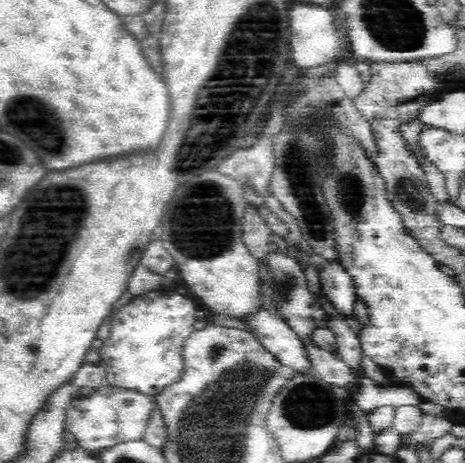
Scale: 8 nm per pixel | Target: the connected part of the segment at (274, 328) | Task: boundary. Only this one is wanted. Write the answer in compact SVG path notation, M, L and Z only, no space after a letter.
M262 311L258 316L252 317L247 325L280 363L293 369L295 374L310 375L312 360L308 356L306 344L300 338L300 334L292 330L285 321Z

